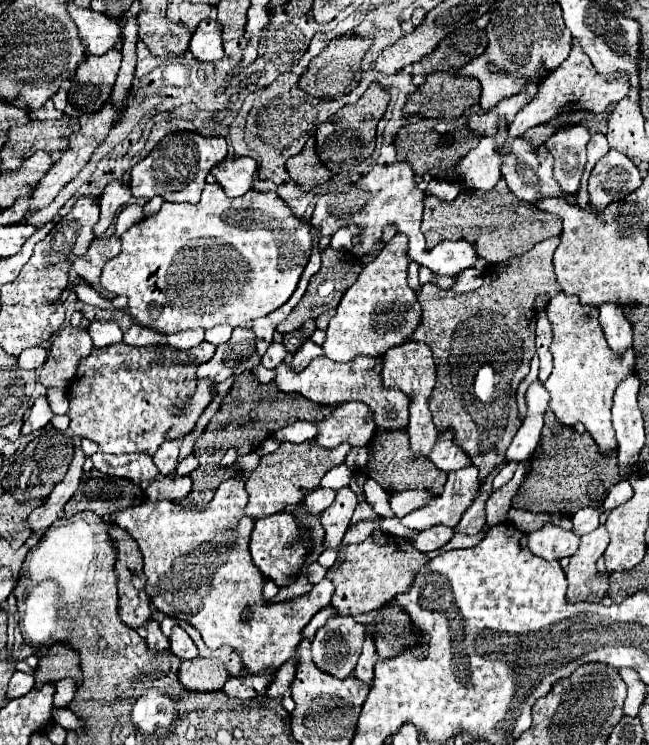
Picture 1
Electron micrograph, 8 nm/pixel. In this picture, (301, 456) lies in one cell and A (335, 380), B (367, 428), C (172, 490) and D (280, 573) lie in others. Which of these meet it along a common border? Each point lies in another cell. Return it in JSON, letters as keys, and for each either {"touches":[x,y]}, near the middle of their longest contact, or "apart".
{"A":"apart","B":{"touches":[332,447]},"C":"apart","D":{"touches":[269,515]}}

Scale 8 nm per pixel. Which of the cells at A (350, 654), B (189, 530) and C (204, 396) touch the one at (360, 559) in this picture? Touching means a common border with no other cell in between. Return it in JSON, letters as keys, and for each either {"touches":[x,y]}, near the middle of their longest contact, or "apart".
{"A":{"touches":[345,615]},"B":{"touches":[334,588]},"C":"apart"}

